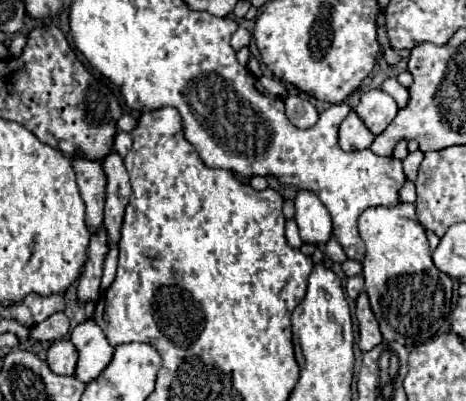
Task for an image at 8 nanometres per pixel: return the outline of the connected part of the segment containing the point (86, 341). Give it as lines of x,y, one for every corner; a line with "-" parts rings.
87,320
73,330
71,342
79,350
79,362
77,362
75,376
81,382
95,380
107,368
115,352
115,348
109,344
105,334
93,320

